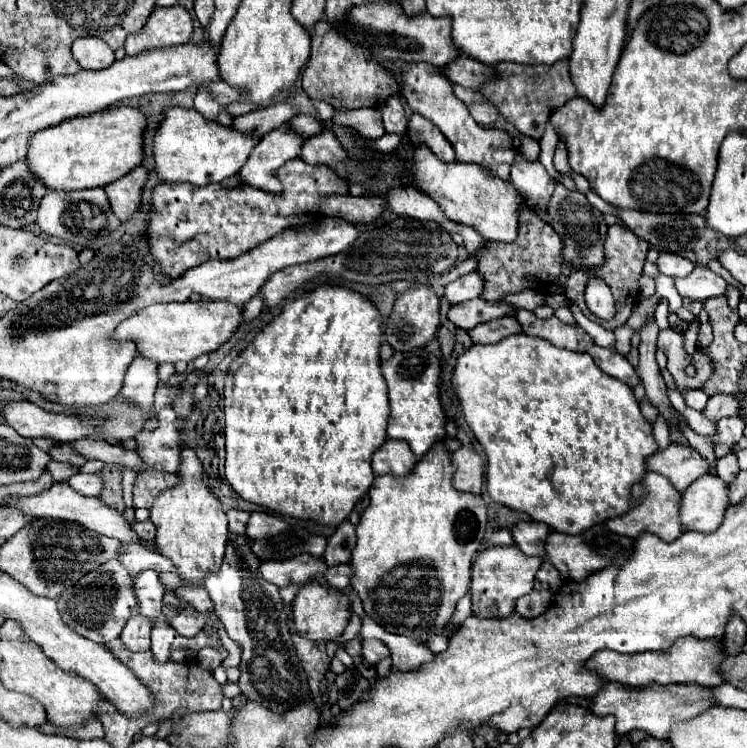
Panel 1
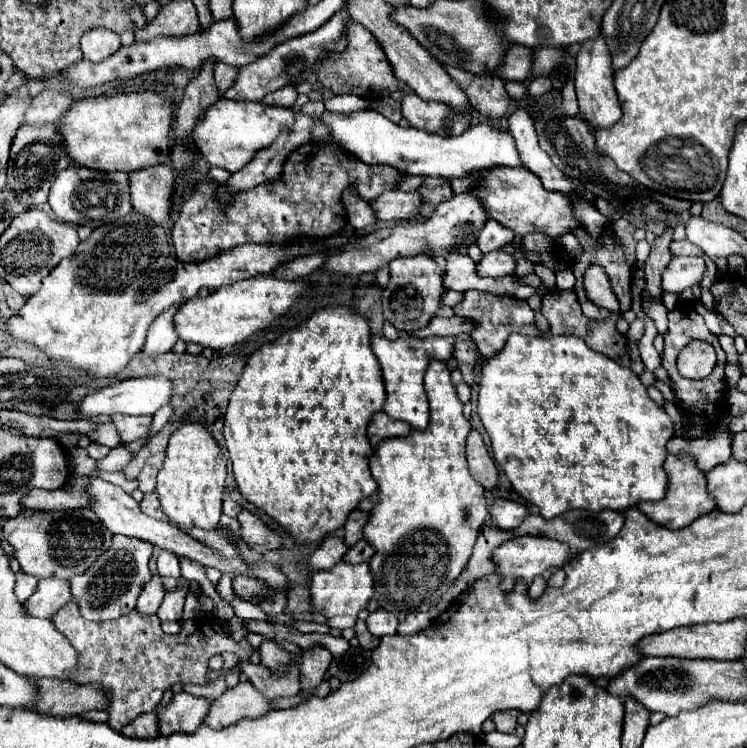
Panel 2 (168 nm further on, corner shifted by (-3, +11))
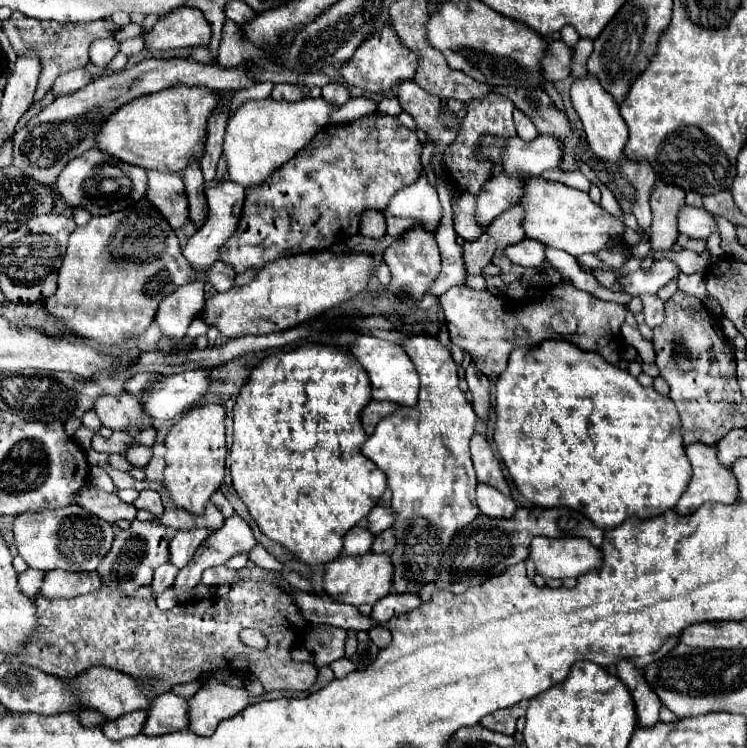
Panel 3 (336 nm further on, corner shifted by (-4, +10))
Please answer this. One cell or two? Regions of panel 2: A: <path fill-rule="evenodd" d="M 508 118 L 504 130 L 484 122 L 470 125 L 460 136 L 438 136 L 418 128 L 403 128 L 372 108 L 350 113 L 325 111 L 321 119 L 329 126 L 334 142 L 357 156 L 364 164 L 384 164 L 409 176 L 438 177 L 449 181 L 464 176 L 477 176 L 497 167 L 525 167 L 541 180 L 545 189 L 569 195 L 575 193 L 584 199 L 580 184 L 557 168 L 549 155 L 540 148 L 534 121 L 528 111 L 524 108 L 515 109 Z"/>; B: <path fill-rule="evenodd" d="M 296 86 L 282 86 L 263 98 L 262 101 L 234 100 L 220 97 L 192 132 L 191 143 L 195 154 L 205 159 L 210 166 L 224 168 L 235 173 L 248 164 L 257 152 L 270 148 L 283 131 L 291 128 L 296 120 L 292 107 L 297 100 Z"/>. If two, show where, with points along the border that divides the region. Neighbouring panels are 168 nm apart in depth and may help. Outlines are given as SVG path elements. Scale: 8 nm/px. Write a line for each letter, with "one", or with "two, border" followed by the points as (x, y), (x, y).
A: two, border (505, 129), (514, 138), (518, 155), (524, 166)
B: two, border (262, 101), (267, 104), (291, 107)

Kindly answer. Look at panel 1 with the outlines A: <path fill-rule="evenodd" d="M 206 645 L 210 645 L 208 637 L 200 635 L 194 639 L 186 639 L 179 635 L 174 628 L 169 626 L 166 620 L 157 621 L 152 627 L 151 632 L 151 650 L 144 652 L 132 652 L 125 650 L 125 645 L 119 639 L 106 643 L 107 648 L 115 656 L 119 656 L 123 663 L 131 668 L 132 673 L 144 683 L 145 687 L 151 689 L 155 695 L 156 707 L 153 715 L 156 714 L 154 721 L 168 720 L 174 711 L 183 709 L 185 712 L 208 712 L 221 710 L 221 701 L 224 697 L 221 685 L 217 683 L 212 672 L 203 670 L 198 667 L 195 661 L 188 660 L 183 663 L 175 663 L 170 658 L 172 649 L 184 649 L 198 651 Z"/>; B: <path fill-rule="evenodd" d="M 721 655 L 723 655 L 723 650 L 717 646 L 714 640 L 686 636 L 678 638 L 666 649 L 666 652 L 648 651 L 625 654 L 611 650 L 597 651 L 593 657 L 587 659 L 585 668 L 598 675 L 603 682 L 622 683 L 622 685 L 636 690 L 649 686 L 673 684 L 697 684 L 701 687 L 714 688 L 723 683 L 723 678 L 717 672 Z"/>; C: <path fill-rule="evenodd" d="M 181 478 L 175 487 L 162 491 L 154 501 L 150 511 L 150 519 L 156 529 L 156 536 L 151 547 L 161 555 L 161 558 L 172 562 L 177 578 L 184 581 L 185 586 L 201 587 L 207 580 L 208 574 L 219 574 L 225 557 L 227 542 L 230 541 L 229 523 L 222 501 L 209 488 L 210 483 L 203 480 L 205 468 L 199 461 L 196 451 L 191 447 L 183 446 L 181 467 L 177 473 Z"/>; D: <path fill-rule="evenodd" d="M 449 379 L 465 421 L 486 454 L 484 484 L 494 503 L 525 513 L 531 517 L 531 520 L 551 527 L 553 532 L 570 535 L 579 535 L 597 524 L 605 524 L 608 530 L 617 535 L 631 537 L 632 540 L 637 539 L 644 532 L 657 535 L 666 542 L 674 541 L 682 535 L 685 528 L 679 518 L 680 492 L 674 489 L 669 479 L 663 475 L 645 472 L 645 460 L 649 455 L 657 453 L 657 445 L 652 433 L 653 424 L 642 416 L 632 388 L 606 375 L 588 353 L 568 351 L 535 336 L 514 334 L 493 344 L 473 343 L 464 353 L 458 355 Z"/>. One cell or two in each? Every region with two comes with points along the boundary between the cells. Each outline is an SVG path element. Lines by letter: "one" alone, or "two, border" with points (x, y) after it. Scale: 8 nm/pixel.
A: two, border (151, 649), (152, 657), (157, 662), (170, 660)
B: one
C: one
D: two, border (645, 472), (641, 480), (630, 488), (632, 504), (625, 512), (608, 518), (605, 523)

